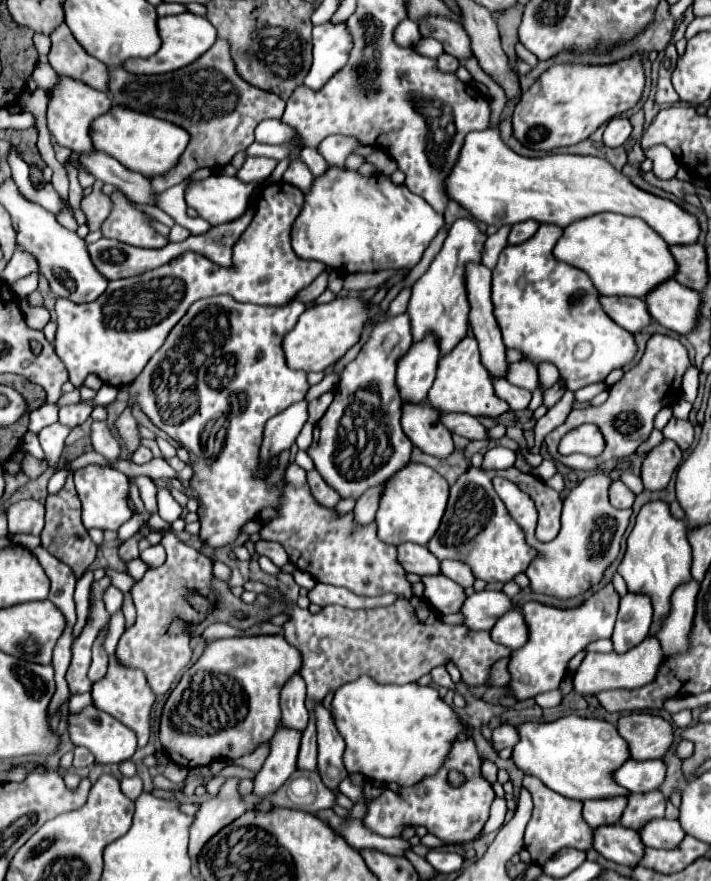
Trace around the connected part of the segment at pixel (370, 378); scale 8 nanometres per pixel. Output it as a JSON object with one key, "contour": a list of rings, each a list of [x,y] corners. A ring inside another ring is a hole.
{"contour":[[[407,313],[377,323],[369,339],[363,343],[359,355],[345,367],[331,407],[321,417],[321,421],[315,425],[313,443],[307,449],[307,453],[313,459],[315,469],[323,475],[323,481],[331,485],[335,491],[339,491],[341,499],[347,499],[347,497],[359,499],[367,489],[381,485],[385,479],[389,479],[393,473],[397,473],[401,467],[409,463],[413,445],[401,429],[401,399],[395,387],[395,371],[397,371],[399,359],[409,351],[411,343],[413,343],[411,325],[409,325]]]}

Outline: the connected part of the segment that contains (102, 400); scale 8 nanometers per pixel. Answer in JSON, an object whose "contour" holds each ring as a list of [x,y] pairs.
{"contour":[[[104,383],[96,396],[93,398],[94,407],[96,406],[107,406],[112,403],[118,394],[118,388],[112,385]]]}

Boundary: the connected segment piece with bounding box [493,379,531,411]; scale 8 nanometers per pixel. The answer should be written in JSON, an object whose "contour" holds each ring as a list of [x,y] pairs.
{"contour":[[[493,379],[493,387],[495,387],[495,393],[501,399],[505,399],[513,411],[527,409],[527,405],[531,401],[531,391],[515,387],[515,385],[507,383],[507,379]]]}

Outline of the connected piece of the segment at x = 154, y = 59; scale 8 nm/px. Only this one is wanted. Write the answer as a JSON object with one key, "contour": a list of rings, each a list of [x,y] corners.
{"contour":[[[181,13],[181,15],[167,15],[167,17],[159,17],[157,19],[157,29],[159,29],[159,37],[161,37],[161,49],[147,57],[147,59],[129,59],[127,63],[123,63],[121,67],[131,71],[133,75],[159,75],[159,73],[169,73],[169,71],[177,71],[189,63],[193,63],[195,59],[199,59],[217,39],[215,27],[201,15],[193,15],[193,13]]]}

